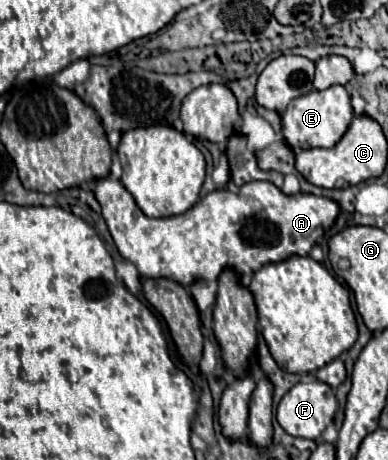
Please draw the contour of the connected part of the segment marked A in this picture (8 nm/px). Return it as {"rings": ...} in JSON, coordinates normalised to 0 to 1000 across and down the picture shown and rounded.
{"rings":[[[255,387],[245,391],[245,430],[260,443],[265,474],[281,491],[281,504],[307,539],[307,552],[343,570],[369,604],[441,604],[472,622],[487,622],[492,613],[523,604],[523,609],[559,609],[575,583],[601,583],[616,600],[668,587],[683,574],[740,565],[760,552],[796,557],[802,539],[817,530],[817,522],[869,483],[879,452],[863,435],[838,426],[807,426],[807,422],[729,422],[709,400],[698,396],[642,396],[626,400],[621,413],[590,417],[590,413],[554,413],[518,430],[492,457],[436,470],[436,474],[384,474],[374,470],[358,448],[348,443],[343,426],[327,417],[327,409],[307,391],[286,387]]]}

